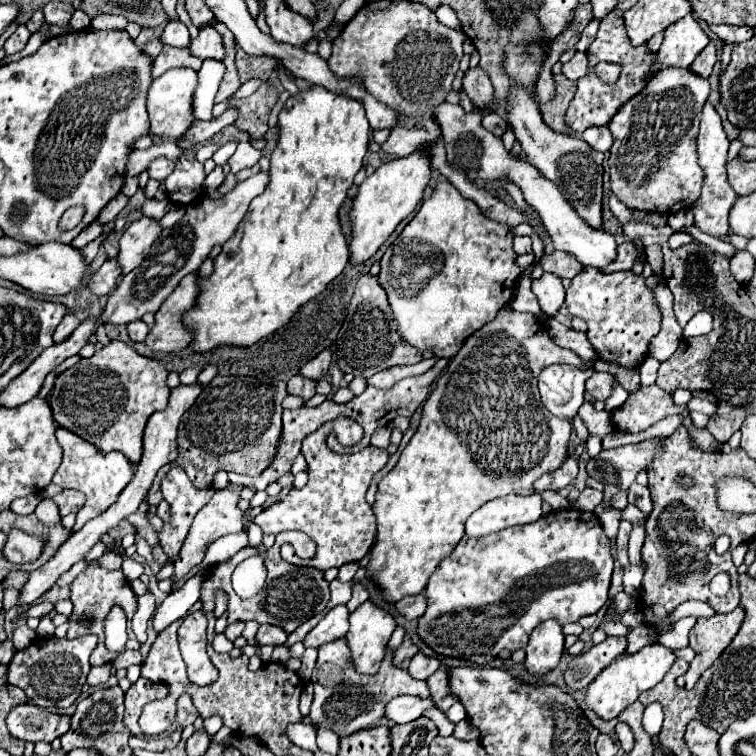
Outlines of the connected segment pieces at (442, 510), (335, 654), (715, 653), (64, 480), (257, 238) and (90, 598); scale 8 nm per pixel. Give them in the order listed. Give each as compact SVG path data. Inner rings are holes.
M503 306L497 314L495 320L487 322L483 328L479 328L475 334L471 334L465 344L461 346L461 350L451 358L449 366L445 368L445 372L437 378L435 382L435 390L429 394L429 398L425 400L423 404L423 416L421 416L421 422L419 422L419 428L417 432L413 434L411 442L407 444L407 448L403 450L397 466L379 482L379 490L377 490L377 500L373 504L373 512L377 516L377 544L373 546L373 554L371 554L371 562L367 564L367 576L373 578L381 588L383 588L383 594L385 594L385 600L387 602L397 602L405 596L411 596L411 594L419 594L425 590L427 586L427 580L429 576L435 572L435 568L439 566L439 562L443 558L447 558L453 548L459 544L459 540L463 538L465 534L465 522L467 518L479 508L483 506L485 502L489 500L495 500L495 498L501 498L501 496L507 496L507 494L533 494L535 488L533 488L533 482L537 478L541 478L543 474L547 472L553 472L557 468L563 466L563 462L567 460L567 446L569 446L569 438L571 438L571 422L569 420L563 420L563 418L557 418L553 416L551 412L547 412L547 408L541 404L541 396L539 396L539 390L537 390L537 378L541 374L541 370L545 366L551 366L551 364L575 364L579 368L591 368L593 362L585 362L579 354L575 354L573 350L567 350L567 348L561 348L557 346L551 336L547 334L545 326L533 316L533 314L521 314L521 312L515 312L511 306Z
M335 640L335 642L319 646L319 658L317 658L317 664L311 676L311 682L315 686L315 698L313 698L311 712L309 712L311 722L333 730L339 738L347 738L359 730L375 726L383 718L385 706L395 696L411 694L411 696L427 698L429 696L427 682L415 680L409 674L409 670L397 668L393 664L393 656L395 656L395 650L387 648L379 672L373 676L365 676L365 674L359 674L355 668L351 668L353 666L349 664L351 650L345 644L345 640Z
M739 606L729 614L715 614L711 618L697 618L689 634L689 646L695 650L695 660L689 670L679 678L681 688L693 688L699 676L723 654L739 632L745 620L745 610Z
M57 426L57 440L63 448L63 464L53 476L53 482L59 484L61 488L73 488L73 490L79 490L81 494L85 494L85 504L77 512L77 522L73 526L73 530L81 530L87 520L99 516L115 502L119 492L129 484L129 480L133 476L133 464L121 452L109 452L103 456L93 444L85 442L81 436L75 436L75 432L71 432L63 426Z
M309 86L285 102L279 112L279 136L271 154L269 184L263 194L253 198L235 236L223 244L221 254L215 258L213 276L199 280L201 300L183 318L195 332L191 342L195 352L207 352L219 344L255 344L287 324L301 304L323 292L343 272L349 260L349 248L339 222L339 210L347 200L347 190L353 186L355 174L363 166L369 134L371 126L365 118L363 104L347 94L329 92L325 86Z
M91 564L85 572L81 572L75 582L71 584L71 602L73 602L73 614L71 614L71 628L67 632L69 638L79 638L83 634L95 634L99 638L99 644L95 646L91 654L91 666L99 666L105 662L111 662L117 658L115 652L105 654L105 642L103 642L103 618L109 612L113 604L119 604L125 612L127 618L131 618L137 612L137 598L129 586L129 582L123 576L123 570L103 570L95 564Z

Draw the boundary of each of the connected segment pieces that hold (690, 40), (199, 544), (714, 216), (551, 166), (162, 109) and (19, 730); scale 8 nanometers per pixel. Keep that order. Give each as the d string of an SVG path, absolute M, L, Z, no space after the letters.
M693 14L683 16L665 28L665 40L657 52L657 68L667 66L691 66L695 56L709 44L707 32L693 18Z
M217 490L217 492L213 494L213 498L209 500L209 504L205 504L205 506L197 512L197 516L193 518L191 530L189 530L189 534L187 534L187 538L185 538L185 544L183 544L179 556L177 556L175 564L173 564L173 566L175 566L175 572L173 572L173 576L171 576L173 586L175 586L183 576L187 576L195 566L199 566L199 564L203 562L205 550L207 550L207 546L209 546L211 542L215 542L217 538L221 538L221 536L225 536L225 534L243 532L243 524L241 524L243 512L237 508L237 500L239 500L239 494L237 494L237 492Z
M705 104L703 116L701 116L701 130L699 130L699 136L697 136L697 154L699 154L699 164L705 172L705 180L703 180L701 196L697 198L697 202L691 208L693 208L693 214L695 214L695 226L701 232L707 232L715 238L723 238L723 236L729 234L727 216L729 216L731 206L739 198L737 192L727 182L727 172L725 172L727 148L729 148L729 140L727 140L727 134L723 130L723 126L721 126L721 118L711 104Z
M527 46L527 48L505 48L505 70L513 80L511 100L509 100L509 122L515 130L515 136L521 142L525 152L525 160L533 164L543 176L547 176L563 194L563 198L575 208L575 212L583 218L583 222L595 230L603 228L603 154L595 152L577 136L557 134L543 122L539 114L539 106L531 98L531 86L537 80L539 66L543 60L543 48Z
M173 68L155 78L147 96L147 112L151 122L151 134L163 140L179 140L195 122L193 94L197 88L197 72L191 68Z
M17 704L7 714L7 728L13 738L25 742L53 742L65 734L61 718L35 704Z

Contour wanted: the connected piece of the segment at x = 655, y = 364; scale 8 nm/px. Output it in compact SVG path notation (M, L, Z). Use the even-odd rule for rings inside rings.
M652 357L644 360L643 364L638 368L640 374L640 383L643 386L654 384L657 378L660 362Z

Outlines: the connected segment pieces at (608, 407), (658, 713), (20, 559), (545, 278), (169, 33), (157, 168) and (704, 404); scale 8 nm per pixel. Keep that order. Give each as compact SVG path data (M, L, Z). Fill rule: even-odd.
M614 379L612 393L610 397L605 401L605 410L611 413L613 410L621 407L626 402L628 396L629 393Z
M651 702L649 706L645 706L643 712L643 728L647 730L647 734L659 734L663 724L663 706L659 702Z
M12 530L3 549L7 560L14 564L25 564L35 560L43 550L41 537L29 535L20 530Z
M545 272L539 280L533 282L533 292L535 292L537 300L539 300L541 310L547 316L553 316L561 308L561 304L565 300L563 280L557 274L551 274L551 272Z
M175 18L175 20L169 20L163 34L161 34L161 42L163 44L169 44L169 46L177 46L177 48L183 48L183 46L189 46L189 30L187 26Z
M157 158L157 160L151 162L151 166L147 168L147 172L149 172L149 176L155 178L155 180L165 180L165 178L173 172L173 168L175 168L175 164L173 164L171 160L167 160L167 158Z
M693 392L693 400L687 404L689 410L703 412L707 416L715 416L717 410L717 398L709 392Z

